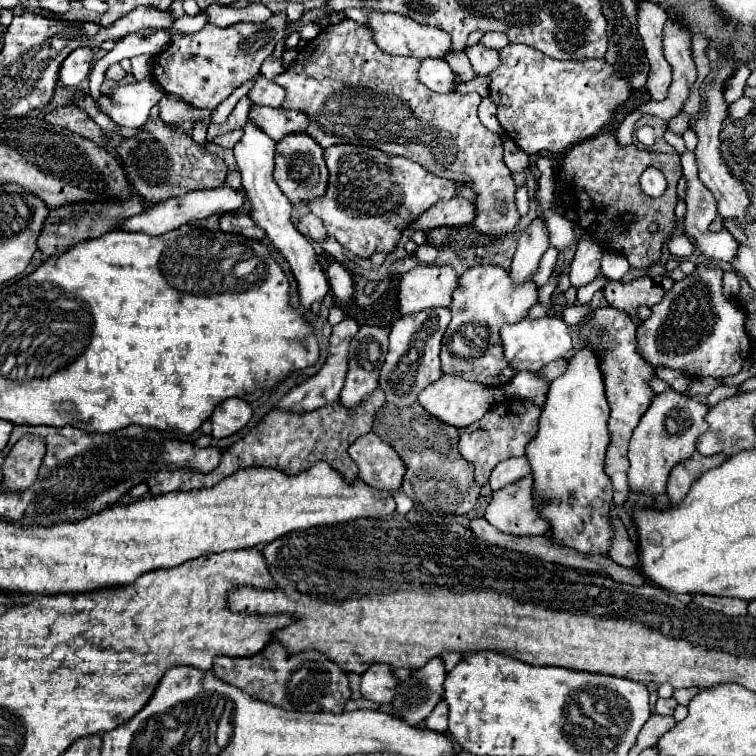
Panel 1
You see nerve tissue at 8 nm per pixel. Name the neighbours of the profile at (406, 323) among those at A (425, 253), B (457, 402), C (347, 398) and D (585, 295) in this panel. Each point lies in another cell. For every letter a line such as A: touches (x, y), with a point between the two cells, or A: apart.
A: apart
B: touches (428, 385)
C: touches (385, 357)
D: apart

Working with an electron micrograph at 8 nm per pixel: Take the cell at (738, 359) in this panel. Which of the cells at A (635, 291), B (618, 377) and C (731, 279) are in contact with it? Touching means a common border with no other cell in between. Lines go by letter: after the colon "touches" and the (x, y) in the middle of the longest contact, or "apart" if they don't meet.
A: touches (665, 295)
B: touches (638, 353)
C: touches (723, 287)

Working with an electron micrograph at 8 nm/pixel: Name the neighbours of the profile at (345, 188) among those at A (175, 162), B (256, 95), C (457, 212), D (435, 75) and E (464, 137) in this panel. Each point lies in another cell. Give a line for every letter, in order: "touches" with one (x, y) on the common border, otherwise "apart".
A: apart
B: apart
C: touches (430, 207)
D: apart
E: touches (394, 155)

